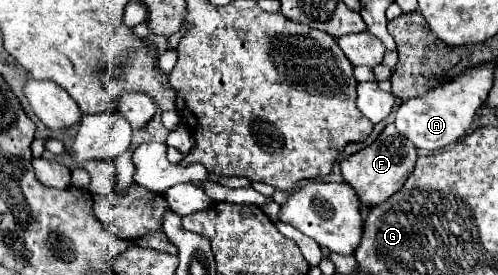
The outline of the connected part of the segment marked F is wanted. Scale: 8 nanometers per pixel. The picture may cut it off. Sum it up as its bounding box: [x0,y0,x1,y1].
[340,123,416,207]

